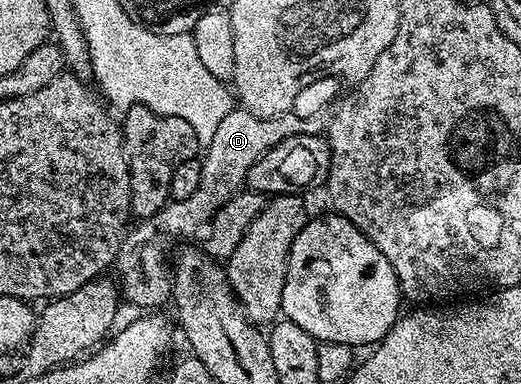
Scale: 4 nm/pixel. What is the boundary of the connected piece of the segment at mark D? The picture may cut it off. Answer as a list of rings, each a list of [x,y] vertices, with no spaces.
[[[240,107],[230,109],[228,115],[223,118],[223,123],[219,123],[219,128],[215,131],[211,143],[204,146],[203,156],[200,158],[199,191],[195,191],[195,195],[191,195],[191,199],[183,199],[182,201],[170,200],[169,204],[160,213],[156,214],[155,221],[158,221],[158,230],[152,225],[154,223],[152,220],[145,219],[138,224],[141,225],[138,229],[130,228],[126,232],[125,240],[121,243],[121,250],[117,252],[117,260],[115,262],[115,270],[117,269],[118,275],[121,276],[119,289],[123,294],[124,300],[126,297],[131,304],[138,305],[141,308],[138,310],[141,311],[157,311],[160,310],[157,309],[160,305],[168,306],[173,295],[173,278],[170,266],[167,264],[167,257],[165,261],[165,245],[161,242],[161,233],[166,233],[169,237],[193,237],[198,232],[198,236],[208,226],[209,220],[245,185],[245,177],[251,171],[251,167],[255,167],[257,160],[272,145],[283,143],[283,139],[287,139],[291,135],[299,135],[300,133],[324,134],[328,126],[329,117],[324,112],[305,118],[300,118],[299,115],[292,111],[285,113],[281,117],[257,117]]]

